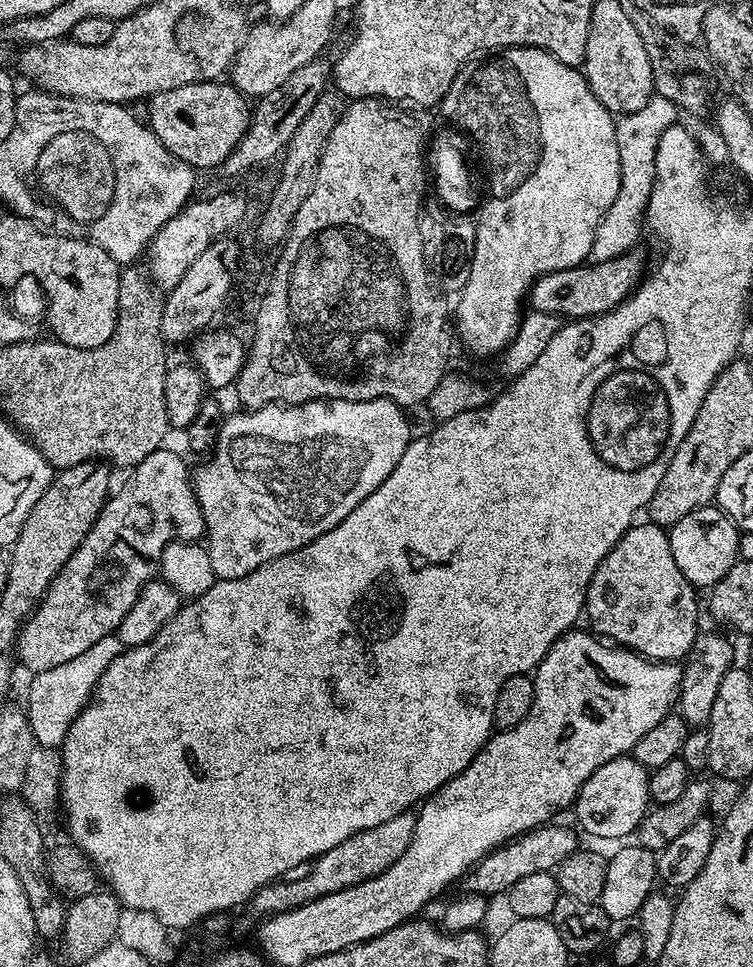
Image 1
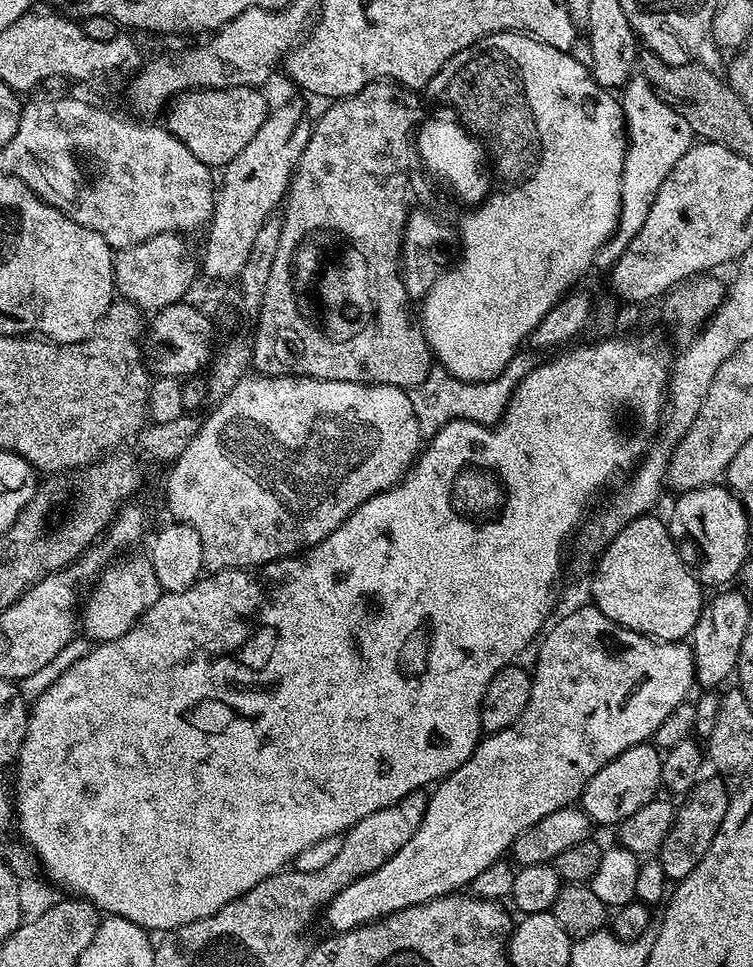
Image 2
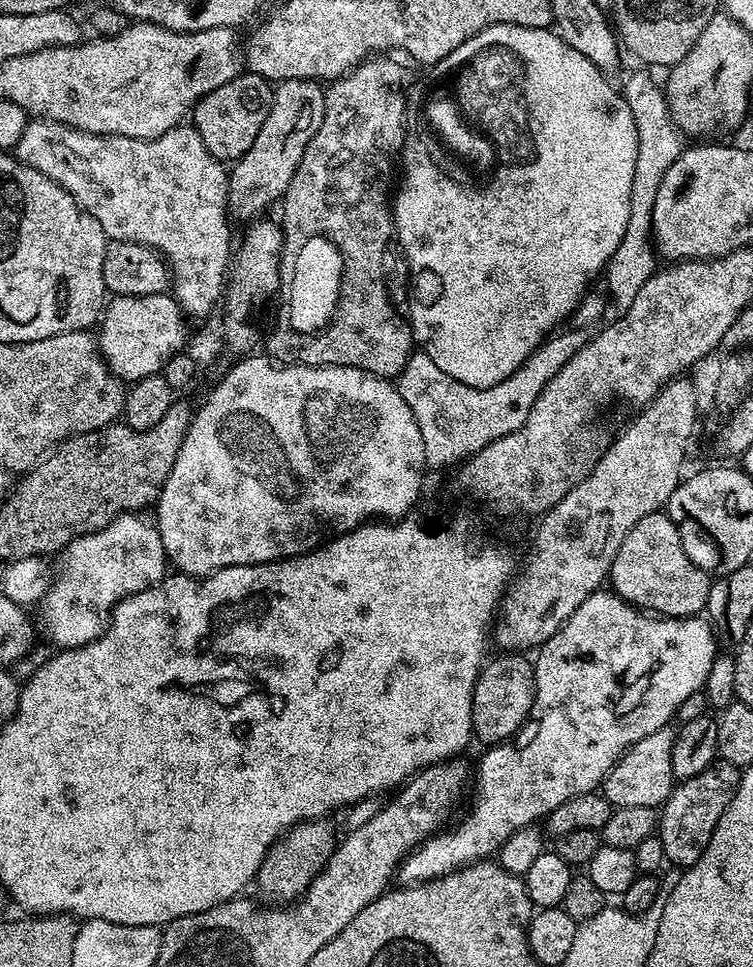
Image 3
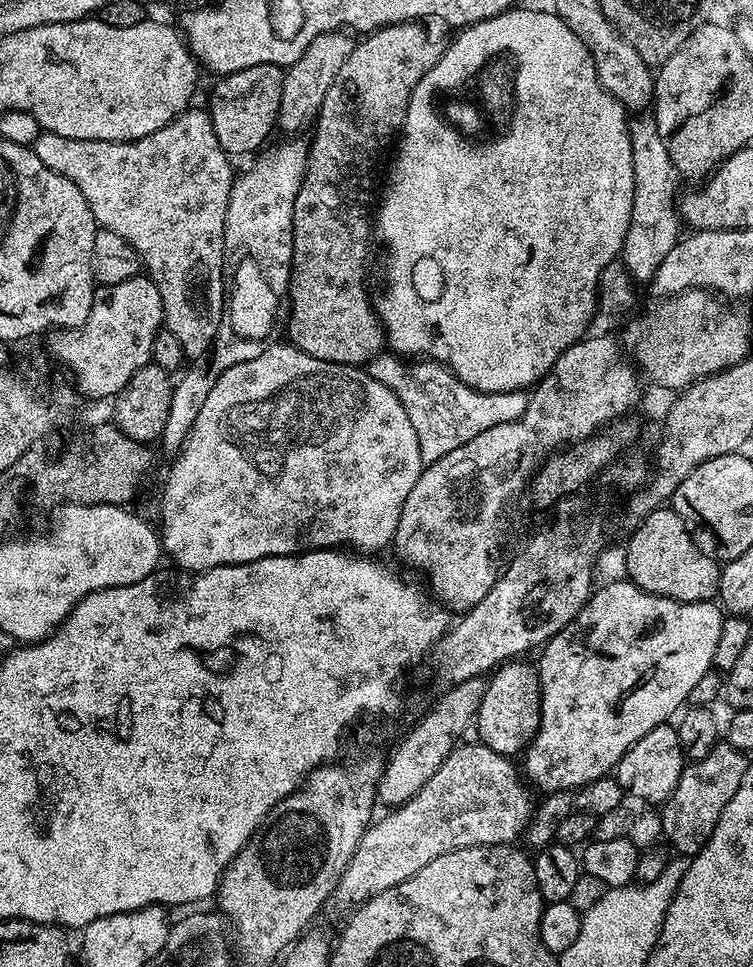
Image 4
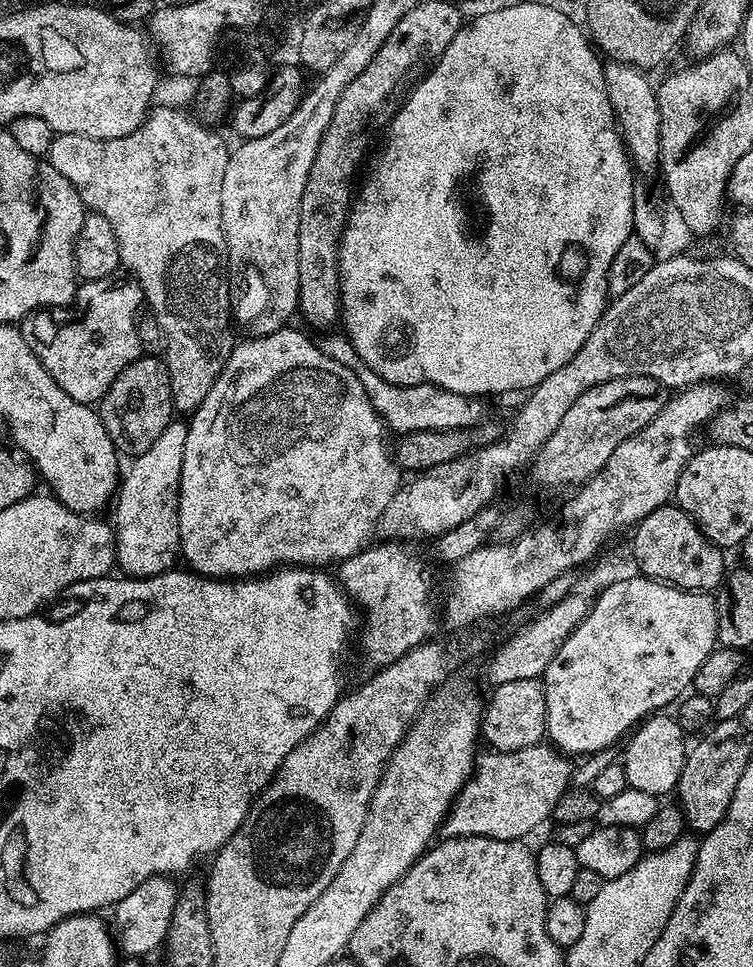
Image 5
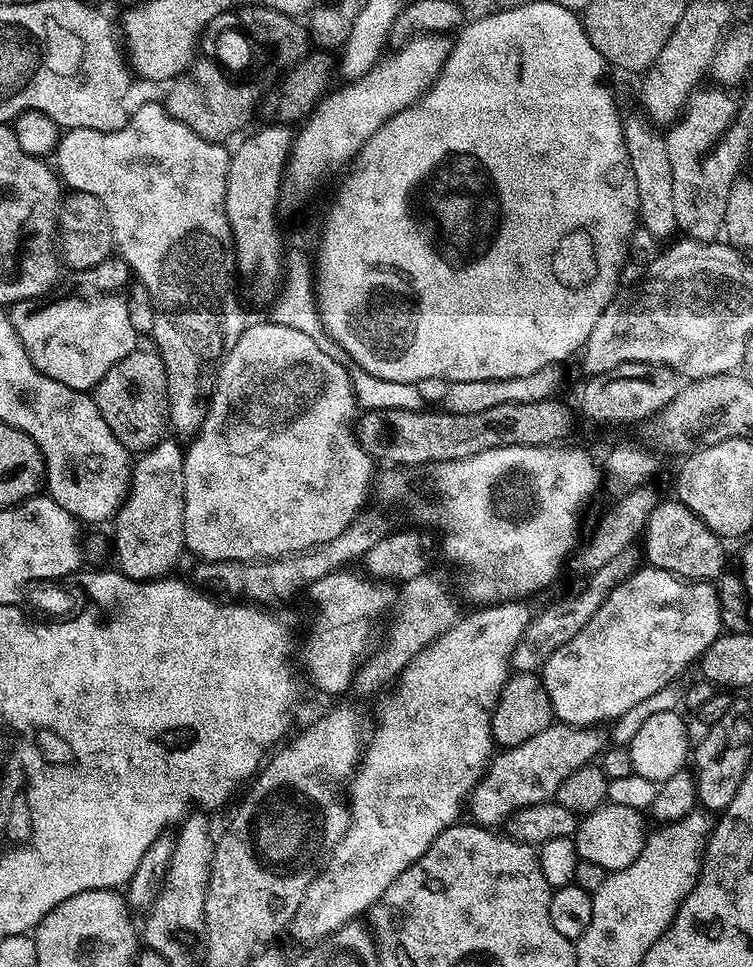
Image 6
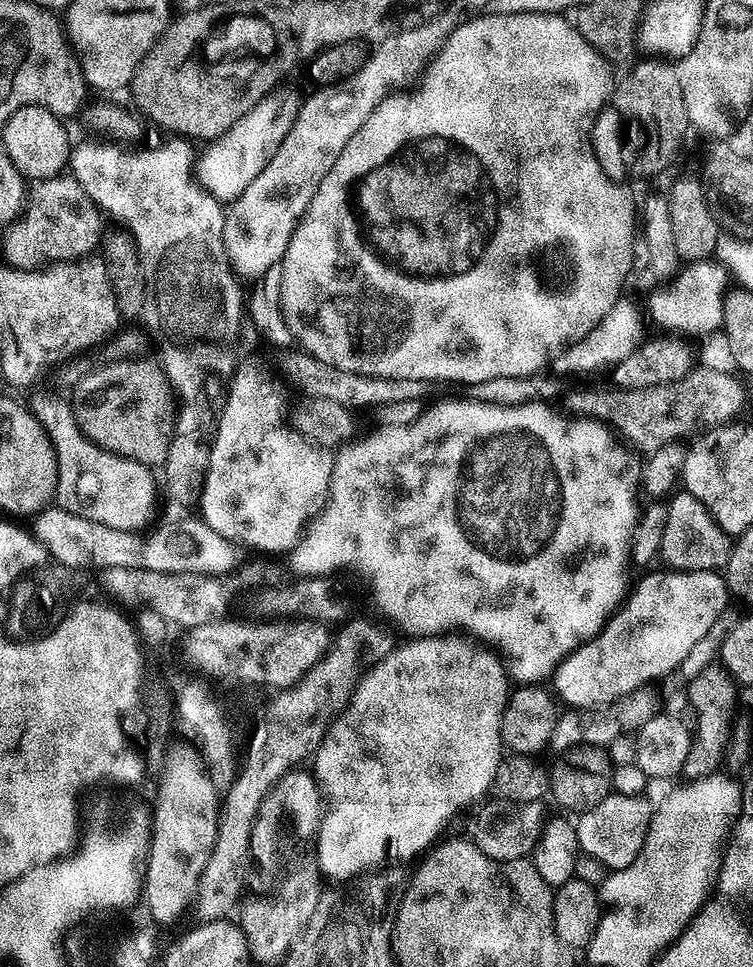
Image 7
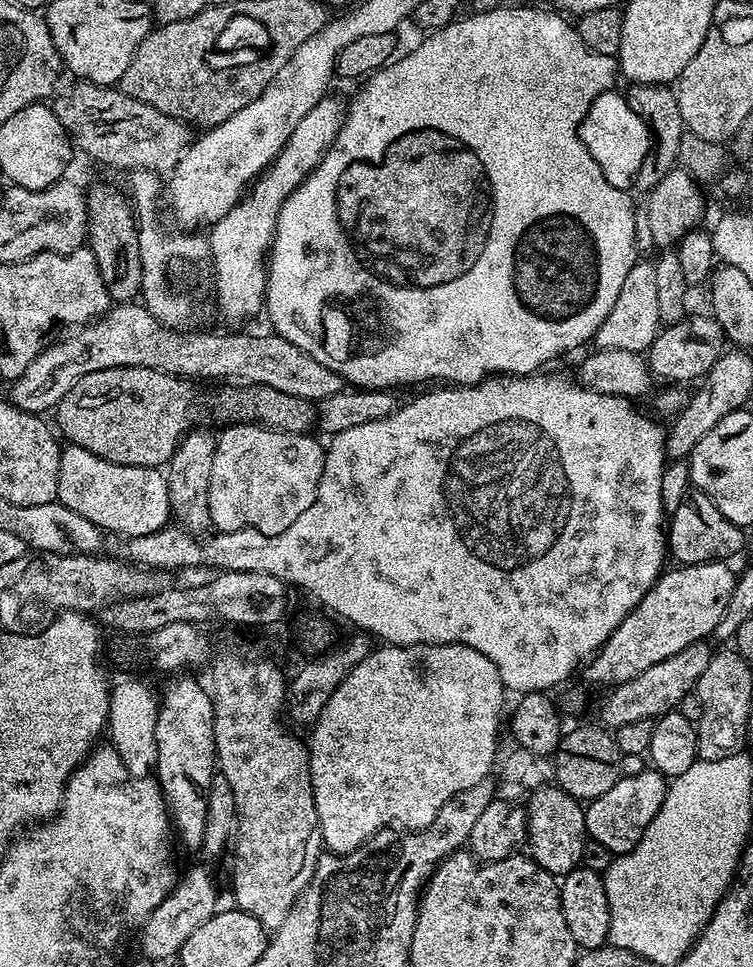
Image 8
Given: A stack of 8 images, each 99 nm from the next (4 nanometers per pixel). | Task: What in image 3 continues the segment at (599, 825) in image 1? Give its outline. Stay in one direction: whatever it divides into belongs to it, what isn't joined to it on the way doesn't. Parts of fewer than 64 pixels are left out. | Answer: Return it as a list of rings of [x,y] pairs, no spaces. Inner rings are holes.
[[[665,726],[646,734],[642,742],[633,744],[620,761],[608,771],[602,785],[602,795],[612,803],[613,809],[626,806],[646,806],[659,809],[666,801],[674,787],[674,777],[670,766],[670,754],[674,750],[675,731]]]

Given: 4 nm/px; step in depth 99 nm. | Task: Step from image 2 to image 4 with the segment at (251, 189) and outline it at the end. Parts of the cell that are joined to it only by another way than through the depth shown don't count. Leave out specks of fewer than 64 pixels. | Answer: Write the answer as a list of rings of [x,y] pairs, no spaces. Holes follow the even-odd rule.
[[[333,30],[323,32],[298,58],[298,62],[288,65],[282,82],[282,102],[278,117],[279,131],[284,134],[300,134],[304,127],[311,125],[320,115],[320,107],[326,98],[326,90],[335,88],[338,70],[342,70],[342,62],[350,58],[354,47],[354,40],[347,31]]]

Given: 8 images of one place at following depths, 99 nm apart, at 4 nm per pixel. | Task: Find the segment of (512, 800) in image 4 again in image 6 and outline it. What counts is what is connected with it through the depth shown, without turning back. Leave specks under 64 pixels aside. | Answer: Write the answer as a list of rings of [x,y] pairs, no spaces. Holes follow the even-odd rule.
[[[553,722],[546,730],[542,730],[542,734],[534,734],[534,738],[530,738],[530,742],[522,742],[522,746],[497,751],[493,755],[484,777],[472,790],[470,797],[471,819],[481,826],[496,826],[492,824],[500,826],[520,808],[551,801],[556,795],[558,786],[562,786],[562,782],[566,782],[566,778],[570,778],[570,774],[574,774],[574,770],[593,763],[604,749],[609,747],[609,733],[605,730],[603,732],[602,729],[603,727],[600,726],[577,726]]]

